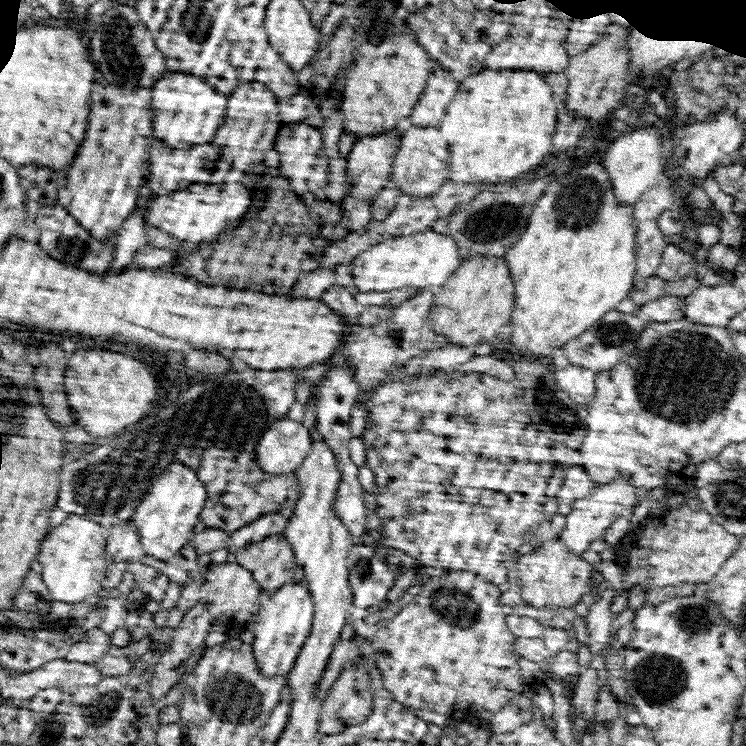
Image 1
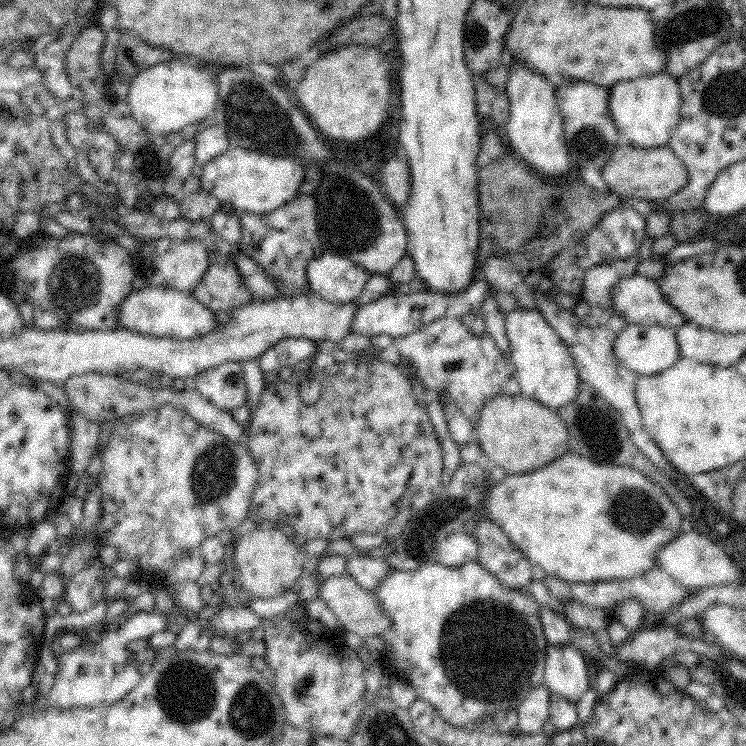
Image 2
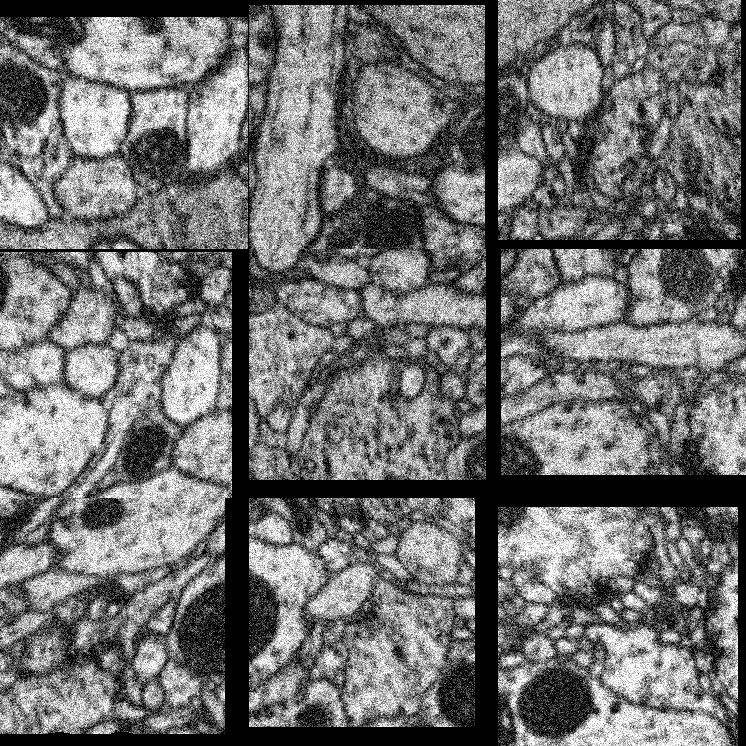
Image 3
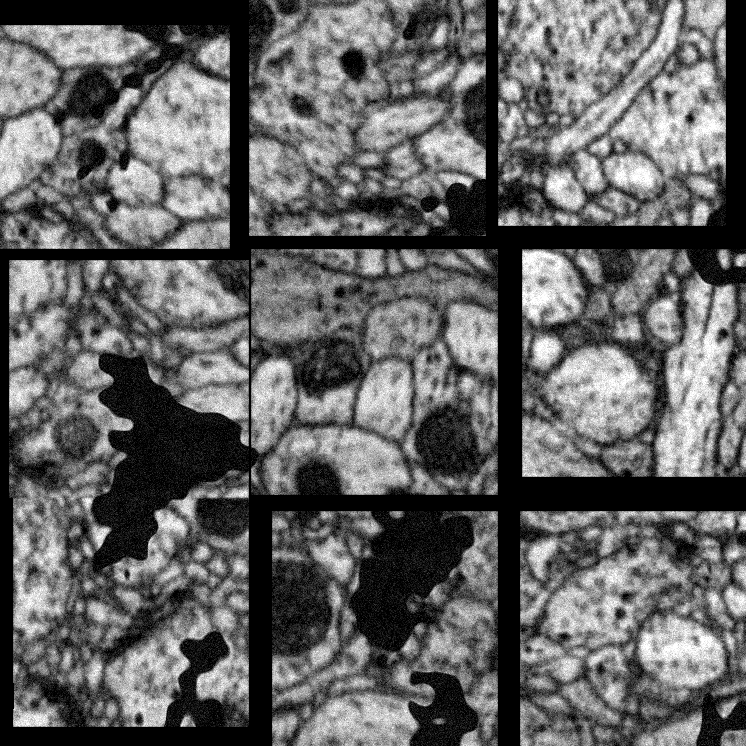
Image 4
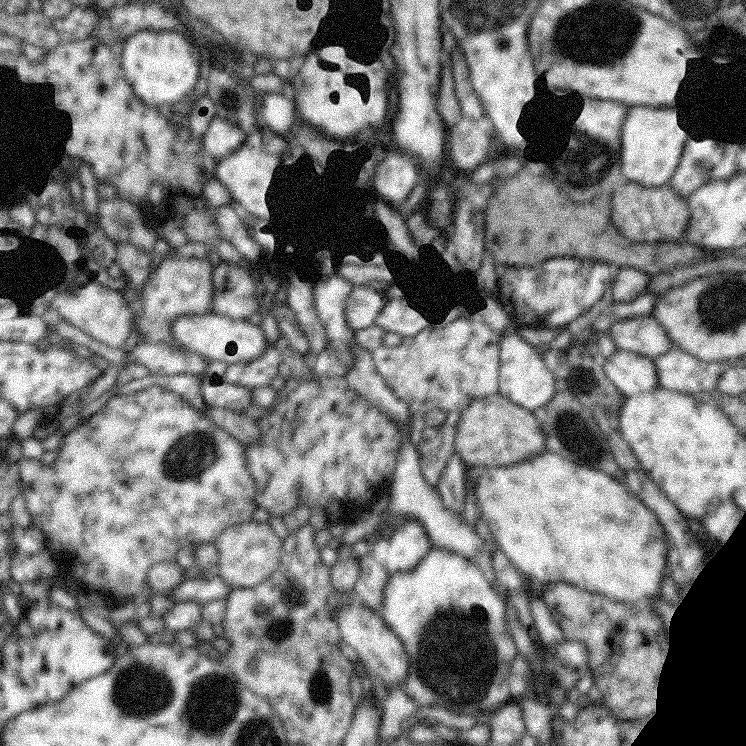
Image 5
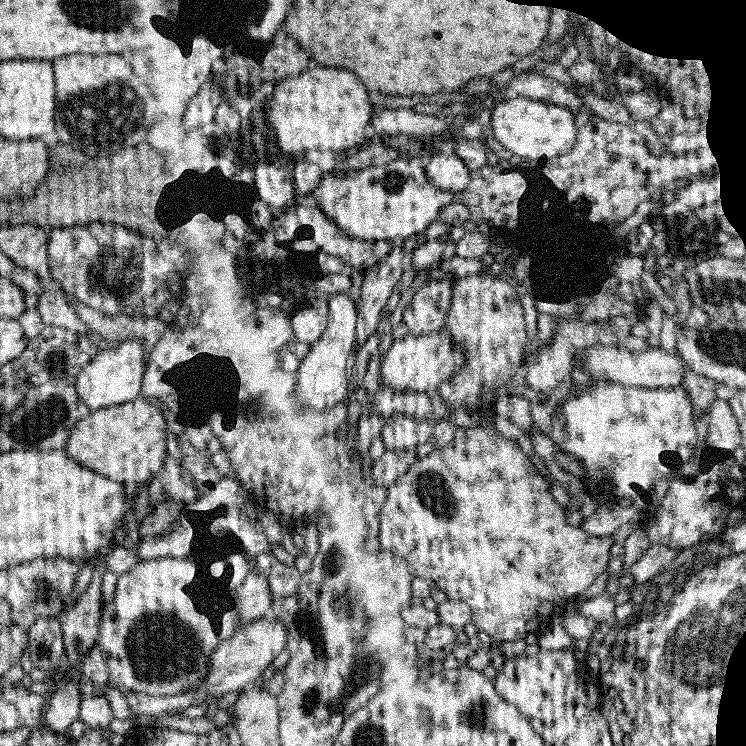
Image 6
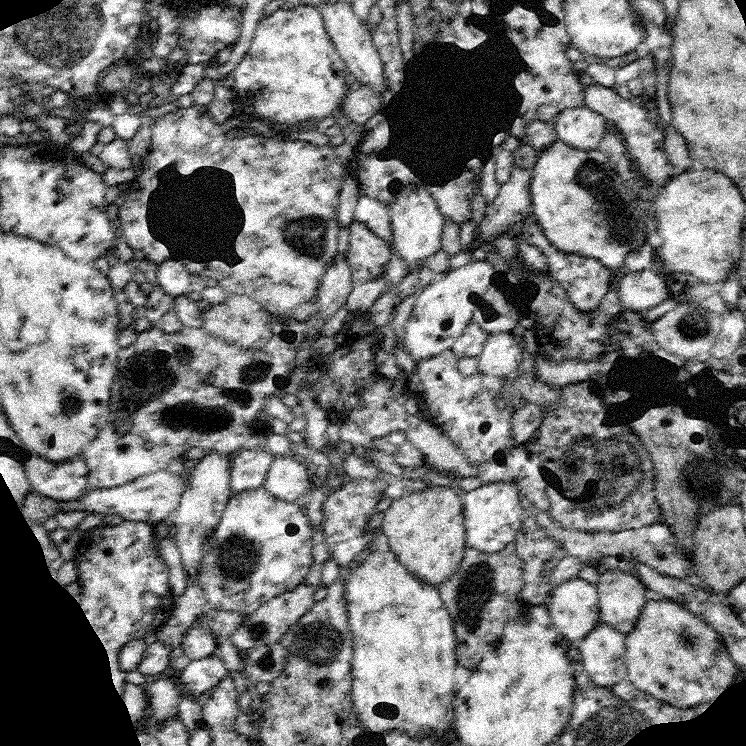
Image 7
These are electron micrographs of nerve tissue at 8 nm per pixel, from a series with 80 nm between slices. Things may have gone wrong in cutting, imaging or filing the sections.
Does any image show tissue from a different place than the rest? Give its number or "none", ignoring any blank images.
none

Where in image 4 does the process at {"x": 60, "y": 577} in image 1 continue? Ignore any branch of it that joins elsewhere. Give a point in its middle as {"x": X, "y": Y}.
{"x": 676, "y": 650}

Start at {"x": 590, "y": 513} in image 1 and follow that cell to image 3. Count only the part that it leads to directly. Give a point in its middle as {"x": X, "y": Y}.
{"x": 345, "y": 590}

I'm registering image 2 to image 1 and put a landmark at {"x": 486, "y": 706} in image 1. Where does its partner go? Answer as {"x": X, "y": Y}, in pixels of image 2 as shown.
{"x": 121, "y": 529}

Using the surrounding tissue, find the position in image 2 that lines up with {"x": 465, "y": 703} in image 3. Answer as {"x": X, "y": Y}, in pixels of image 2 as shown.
{"x": 254, "y": 717}

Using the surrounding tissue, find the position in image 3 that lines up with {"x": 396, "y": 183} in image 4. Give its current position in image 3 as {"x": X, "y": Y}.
{"x": 330, "y": 534}

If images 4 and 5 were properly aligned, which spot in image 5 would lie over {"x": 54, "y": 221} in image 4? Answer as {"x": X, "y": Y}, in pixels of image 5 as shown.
{"x": 560, "y": 314}

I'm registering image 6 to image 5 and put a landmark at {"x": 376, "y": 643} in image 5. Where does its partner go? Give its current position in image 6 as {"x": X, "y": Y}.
{"x": 257, "y": 647}

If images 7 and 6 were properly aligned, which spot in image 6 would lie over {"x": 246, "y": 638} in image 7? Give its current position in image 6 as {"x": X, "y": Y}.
{"x": 77, "y": 663}

